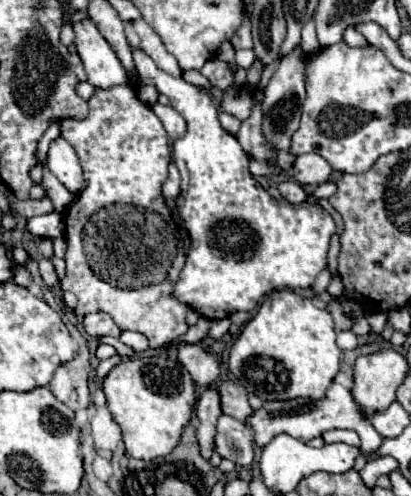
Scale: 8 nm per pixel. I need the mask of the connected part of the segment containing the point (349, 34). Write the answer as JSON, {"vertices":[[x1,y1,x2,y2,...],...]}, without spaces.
{"vertices":[[352,26,344,30,344,42,346,42,348,46,366,46,366,44,368,44,366,38,362,38,362,34,358,34]]}

